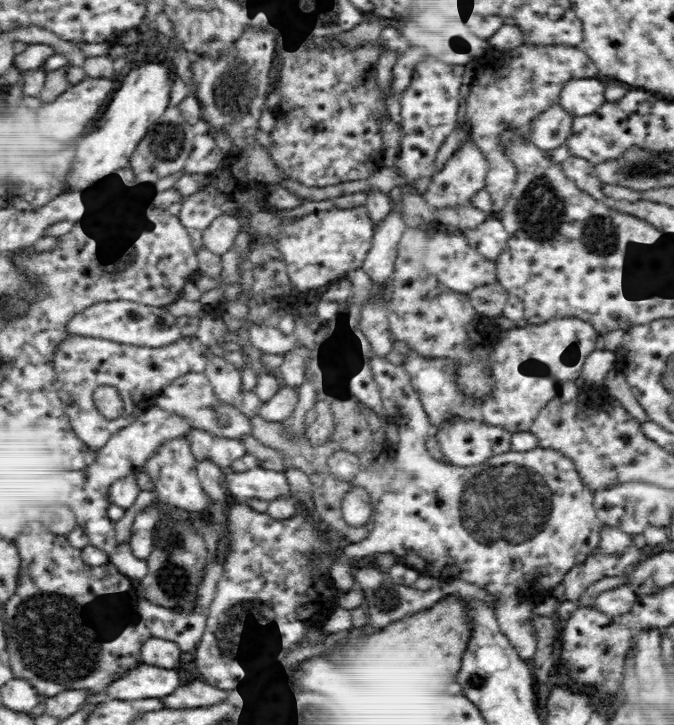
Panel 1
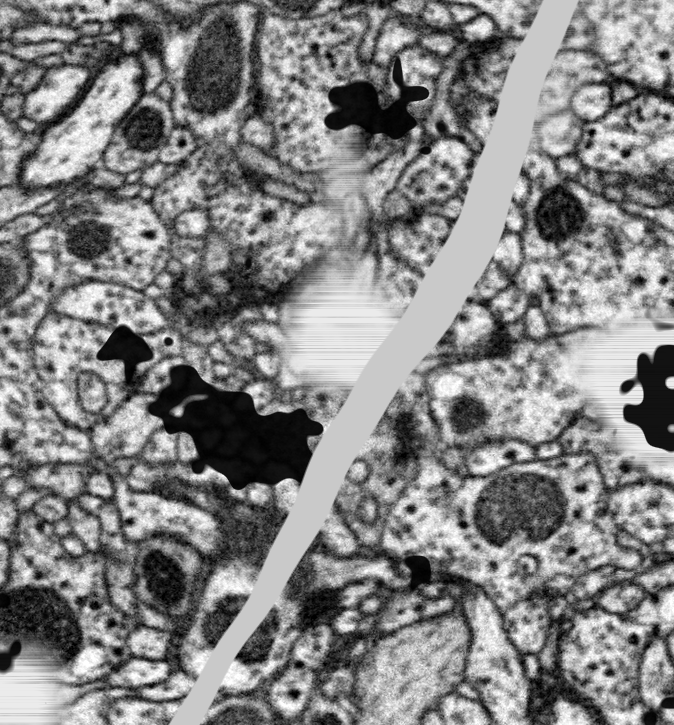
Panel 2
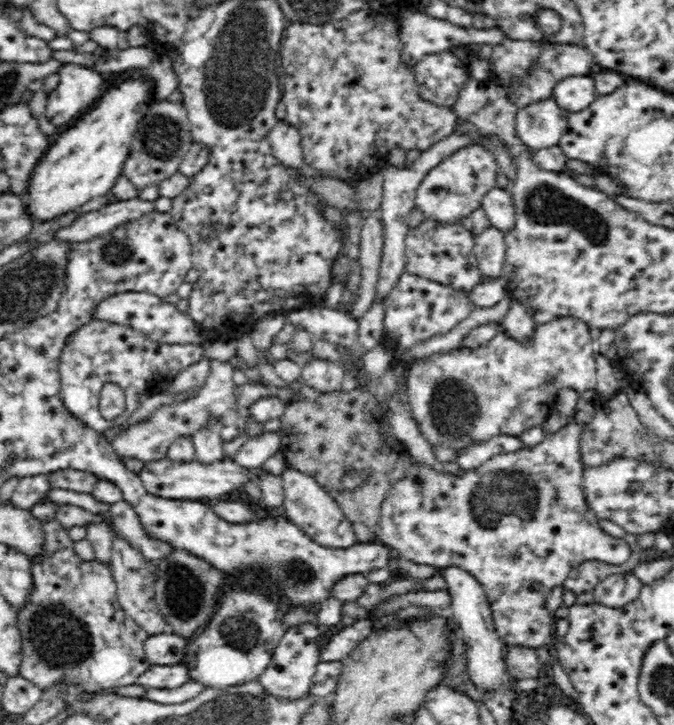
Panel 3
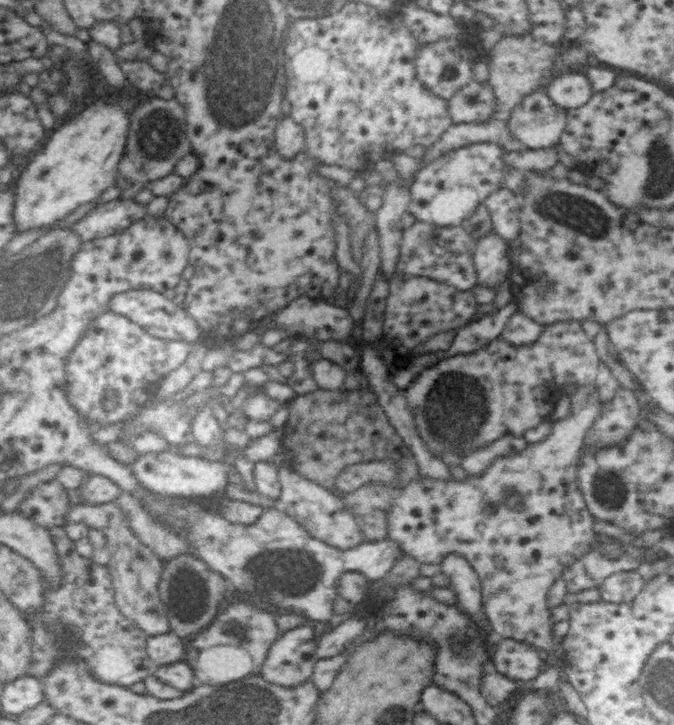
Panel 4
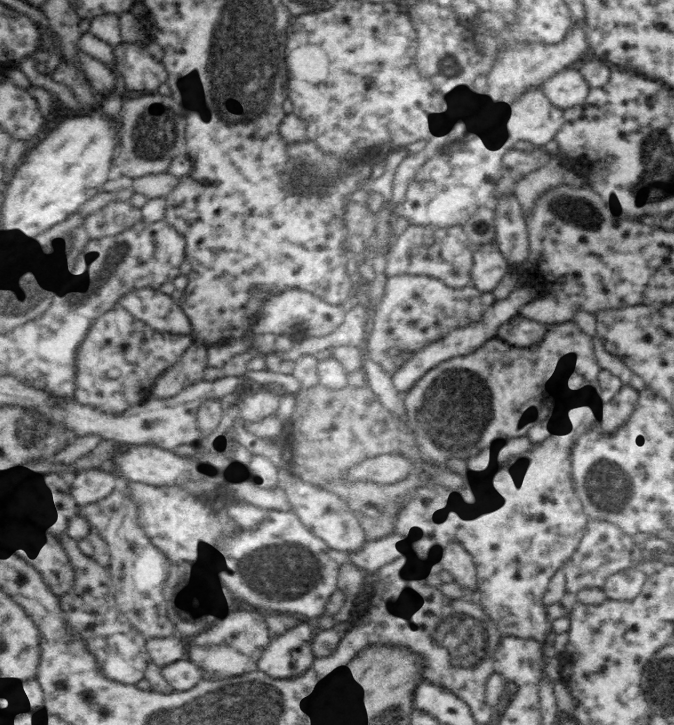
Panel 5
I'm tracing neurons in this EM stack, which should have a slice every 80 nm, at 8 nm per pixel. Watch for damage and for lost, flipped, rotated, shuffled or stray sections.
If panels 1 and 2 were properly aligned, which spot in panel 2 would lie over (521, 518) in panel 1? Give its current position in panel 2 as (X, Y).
(536, 525)

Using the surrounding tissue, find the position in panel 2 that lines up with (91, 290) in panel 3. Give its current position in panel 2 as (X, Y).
(62, 275)

